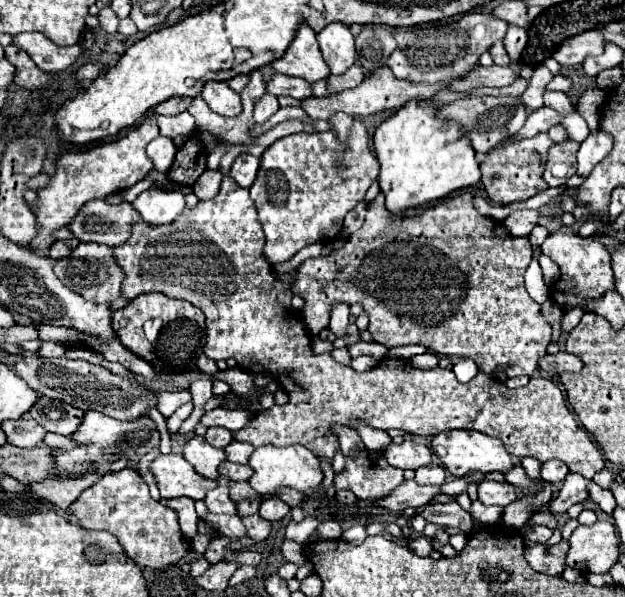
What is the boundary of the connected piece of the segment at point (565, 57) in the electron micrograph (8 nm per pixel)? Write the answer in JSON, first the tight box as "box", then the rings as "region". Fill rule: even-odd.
{"box":[552,30,604,66],"region":[[[600,30],[580,32],[580,36],[572,36],[572,40],[564,40],[560,48],[552,54],[552,58],[562,66],[578,66],[586,56],[598,56],[604,50],[604,38]]]}

